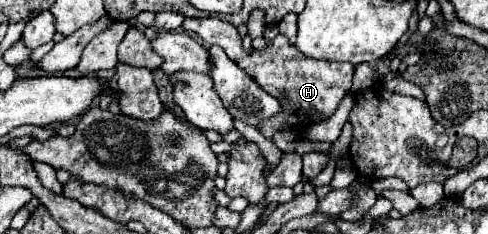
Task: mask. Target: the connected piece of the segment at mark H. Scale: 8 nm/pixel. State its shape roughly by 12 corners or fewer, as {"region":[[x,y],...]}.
{"region":[[216,17],[182,27],[220,45],[280,113],[264,137],[332,117],[354,65],[306,57],[278,35],[246,51]]}

